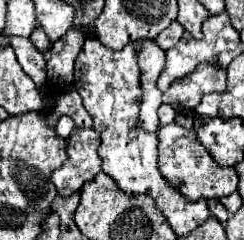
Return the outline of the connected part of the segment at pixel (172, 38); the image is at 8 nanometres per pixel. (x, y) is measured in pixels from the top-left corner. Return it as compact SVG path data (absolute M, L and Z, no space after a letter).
M175 20L175 22L171 22L157 38L155 38L155 42L157 42L157 46L159 48L163 48L163 50L169 50L169 48L173 48L179 40L181 40L181 36L183 36L183 26Z

